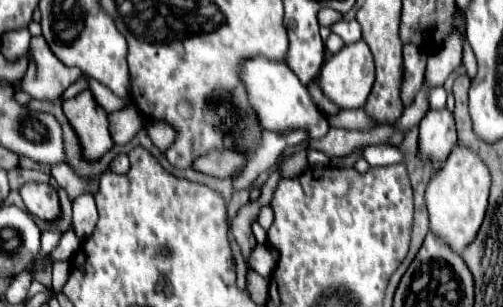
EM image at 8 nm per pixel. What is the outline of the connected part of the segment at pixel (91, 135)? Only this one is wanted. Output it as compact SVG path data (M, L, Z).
M82 90L76 98L64 102L64 114L78 132L86 158L100 158L112 148L112 136L108 130L108 114L96 104L90 90Z

